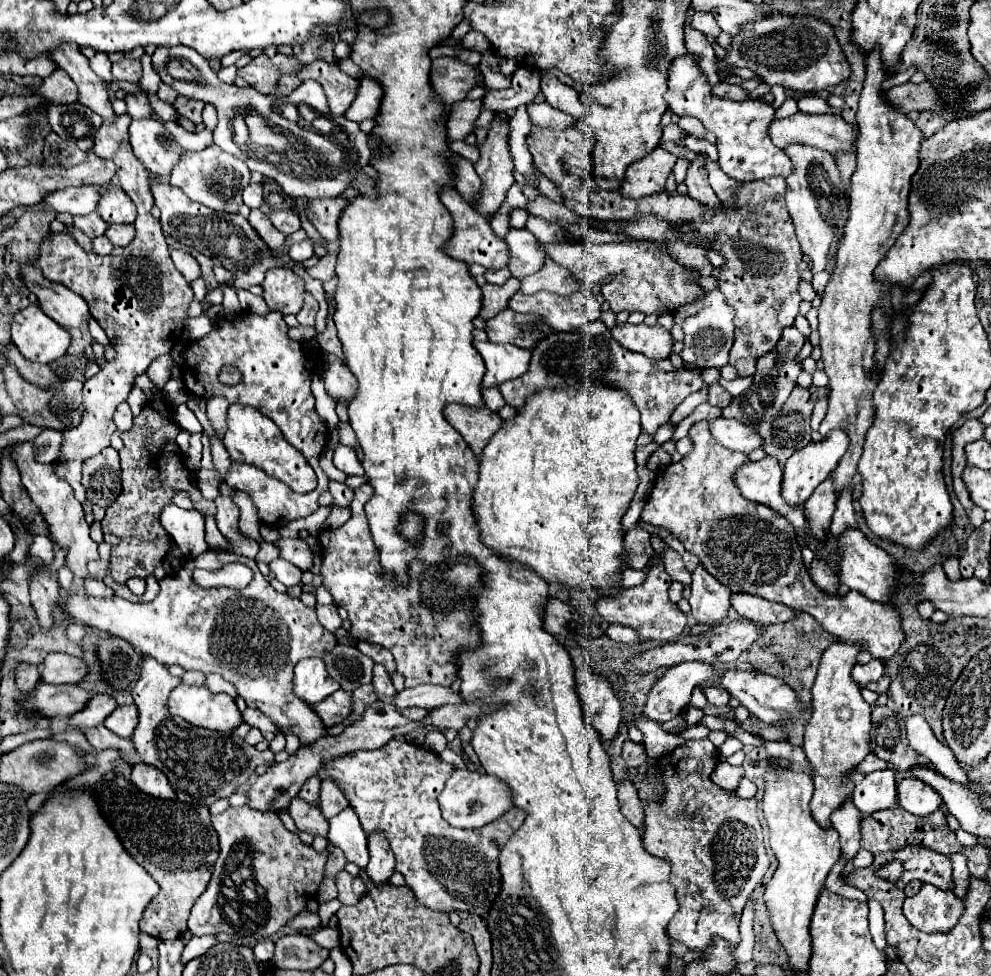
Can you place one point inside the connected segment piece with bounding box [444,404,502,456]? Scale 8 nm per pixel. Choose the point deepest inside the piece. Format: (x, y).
(477, 425)

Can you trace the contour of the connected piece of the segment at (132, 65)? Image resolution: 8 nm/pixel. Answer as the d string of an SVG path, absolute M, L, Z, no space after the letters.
M120 60L112 64L112 78L124 80L124 82L138 82L142 76L142 66L138 60Z

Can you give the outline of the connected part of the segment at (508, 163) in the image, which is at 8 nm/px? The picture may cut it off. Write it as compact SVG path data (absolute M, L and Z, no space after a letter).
M496 112L492 122L490 122L490 130L486 134L486 140L482 144L478 144L480 160L478 160L478 164L474 168L476 168L478 176L482 178L482 190L480 190L480 198L478 198L478 208L480 208L480 212L484 216L490 216L500 208L500 204L506 198L508 188L514 184L514 176L512 176L514 162L512 162L512 154L510 154L510 148L508 148L510 118L512 118L510 112Z

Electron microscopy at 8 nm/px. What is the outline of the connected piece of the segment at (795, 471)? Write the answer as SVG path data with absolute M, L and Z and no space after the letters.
M834 430L828 434L828 438L820 444L808 444L800 452L794 452L788 462L784 464L784 480L782 480L782 496L788 506L800 506L808 500L808 496L816 490L820 482L828 478L828 474L836 468L838 460L844 456L848 448L848 436L842 430Z

